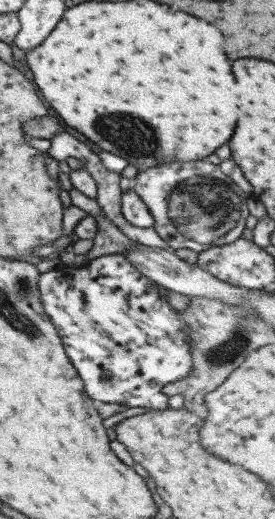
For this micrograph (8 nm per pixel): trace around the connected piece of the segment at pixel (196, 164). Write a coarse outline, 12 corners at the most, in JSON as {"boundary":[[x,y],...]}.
{"boundary":[[206,159],[139,169],[133,191],[154,231],[174,251],[207,248],[181,235],[168,216],[175,187],[191,177],[229,181]]}

